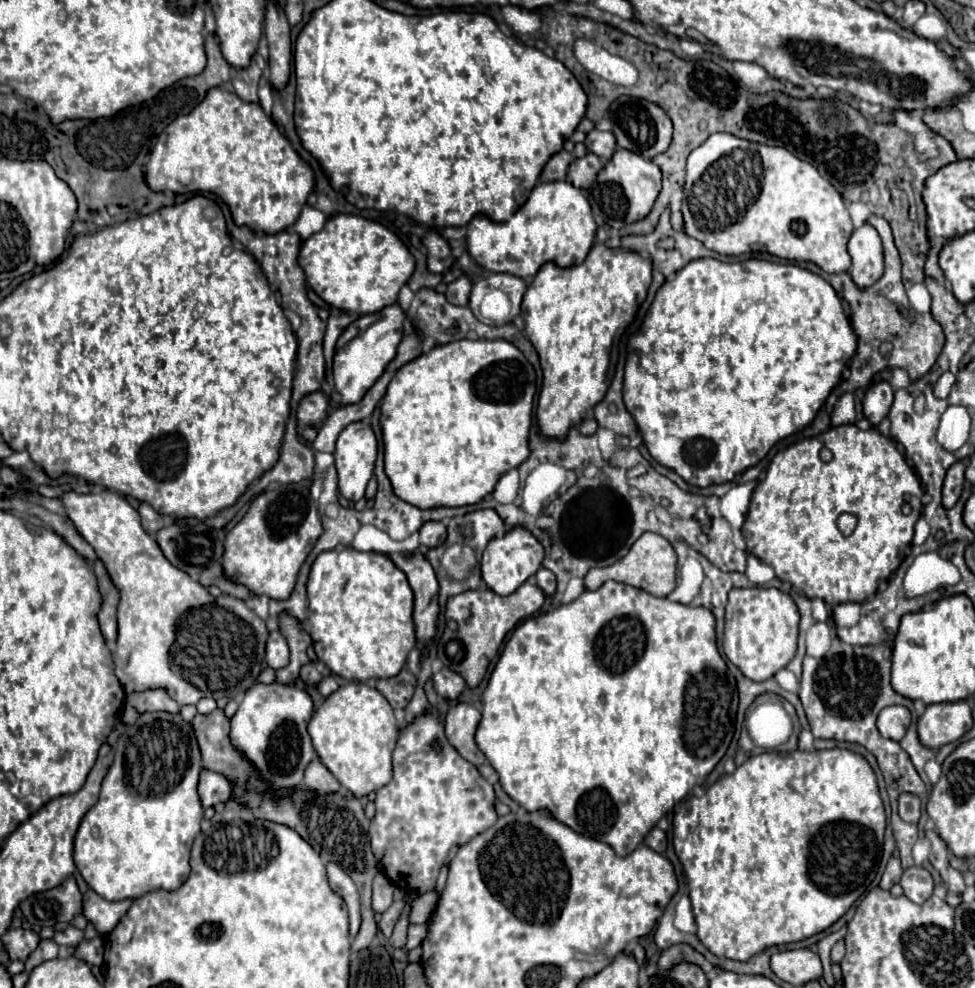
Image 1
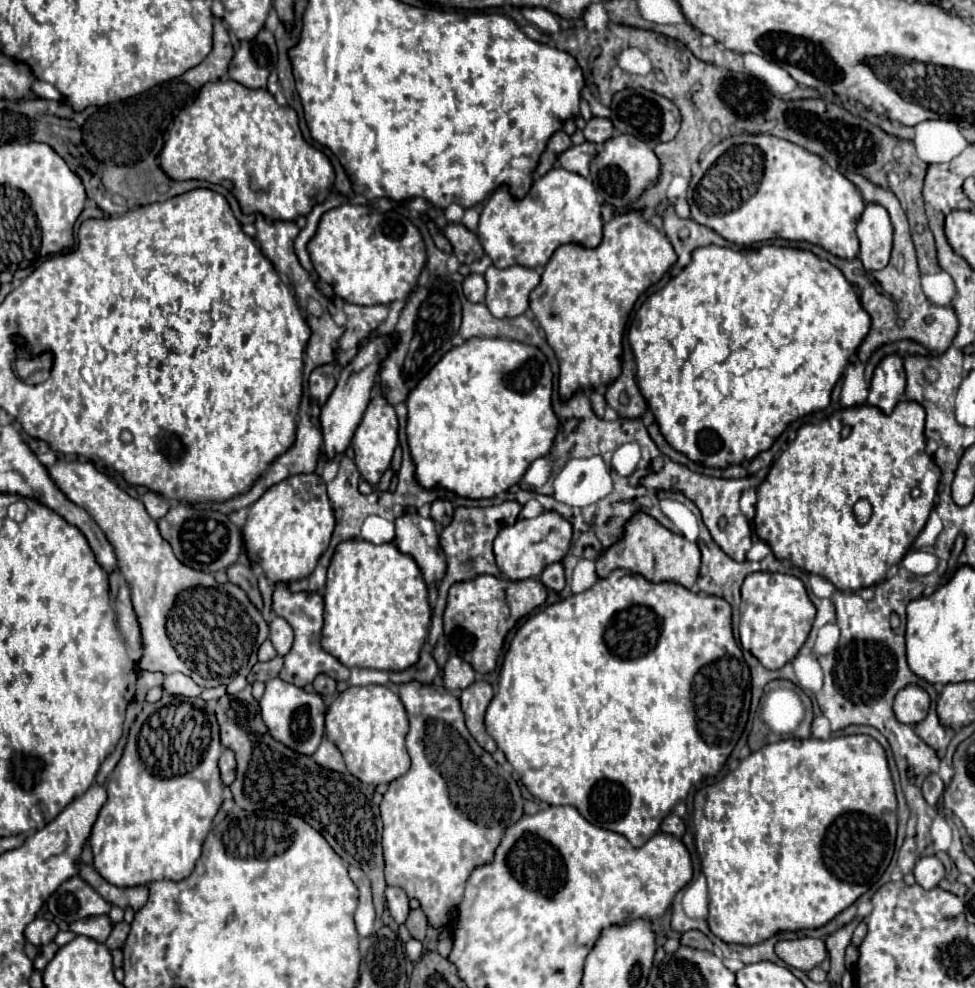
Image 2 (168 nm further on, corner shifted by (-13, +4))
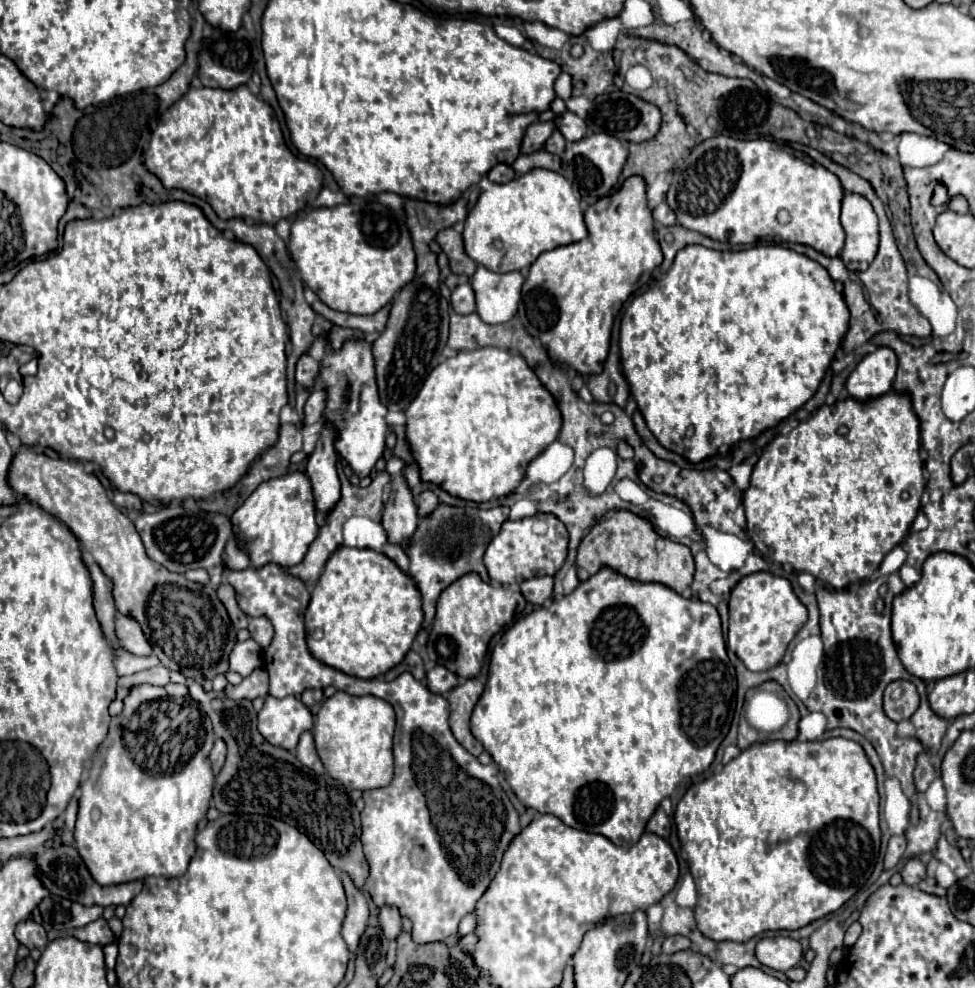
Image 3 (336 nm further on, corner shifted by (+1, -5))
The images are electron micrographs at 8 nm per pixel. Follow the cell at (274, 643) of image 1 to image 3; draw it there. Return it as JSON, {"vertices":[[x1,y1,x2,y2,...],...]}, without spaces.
{"vertices":[[250,617,248,631,250,631,250,637,262,649,266,649,268,647,268,641,272,641,272,623,268,621,268,617]]}

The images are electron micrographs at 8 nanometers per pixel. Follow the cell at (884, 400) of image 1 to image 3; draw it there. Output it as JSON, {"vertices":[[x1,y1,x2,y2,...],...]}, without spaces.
{"vertices":[[878,347,876,351,868,353,850,373,846,381,848,393,858,401,888,393,892,389,896,365,896,353,890,347]]}

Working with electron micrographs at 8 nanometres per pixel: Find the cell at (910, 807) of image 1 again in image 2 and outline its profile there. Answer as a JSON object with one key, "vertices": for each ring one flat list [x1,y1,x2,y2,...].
{"vertices":[[930,774,930,776,924,780,924,784,922,784,922,796,924,796,924,800,926,800,930,806,936,806,938,798,942,796,942,792,944,792,944,782,940,780,938,774]]}

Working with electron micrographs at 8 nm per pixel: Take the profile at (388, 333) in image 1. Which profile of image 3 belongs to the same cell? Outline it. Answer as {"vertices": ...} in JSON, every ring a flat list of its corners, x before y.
{"vertices":[[324,423,322,437,316,443,314,453,308,457,308,477,312,481,316,511,328,515,340,501,340,479,336,473,336,431,332,425]]}

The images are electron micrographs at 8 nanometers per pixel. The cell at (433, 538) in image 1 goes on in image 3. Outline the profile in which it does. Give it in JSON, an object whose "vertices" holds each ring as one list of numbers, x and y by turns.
{"vertices":[[422,491,422,493,416,497,416,505,418,505,418,513,420,513,422,517,426,517,428,513,432,513,432,509,436,509,438,497,436,497,432,491]]}

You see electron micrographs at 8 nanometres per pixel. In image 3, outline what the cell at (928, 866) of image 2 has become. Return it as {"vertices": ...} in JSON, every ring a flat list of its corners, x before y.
{"vertices":[[910,859,900,873,902,873,902,879,906,885,916,887,926,877,926,865,920,859]]}

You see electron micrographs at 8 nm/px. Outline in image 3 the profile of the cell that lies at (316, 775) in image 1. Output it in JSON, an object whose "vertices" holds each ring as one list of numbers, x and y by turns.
{"vertices":[[304,731,300,735,300,741,296,745,296,757,300,759,302,765,308,765,308,769,312,769,316,773,324,773,324,765,314,749,314,739,312,739,310,731]]}

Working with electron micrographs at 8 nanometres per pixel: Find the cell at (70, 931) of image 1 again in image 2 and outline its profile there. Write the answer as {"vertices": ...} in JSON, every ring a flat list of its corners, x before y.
{"vertices":[[90,916,86,920,78,920,78,922,70,924,70,930,74,934,88,936,96,942,104,942,112,930,112,924,110,924,108,916]]}

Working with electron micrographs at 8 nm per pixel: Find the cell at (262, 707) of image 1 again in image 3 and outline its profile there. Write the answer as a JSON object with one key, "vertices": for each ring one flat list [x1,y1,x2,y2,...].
{"vertices":[[266,697,266,703,258,713,258,731,268,743,294,751,300,733,308,729,312,729,312,713,300,699]]}

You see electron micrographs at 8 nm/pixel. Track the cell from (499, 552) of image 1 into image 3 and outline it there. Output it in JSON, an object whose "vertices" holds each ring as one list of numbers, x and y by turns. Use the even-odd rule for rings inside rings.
{"vertices":[[536,513,518,521,504,521,500,533,490,541,484,555,484,565,490,577,498,583,522,583,540,575,554,575,568,555,568,531,564,523,552,513],[546,525,544,533,538,533,534,527]]}

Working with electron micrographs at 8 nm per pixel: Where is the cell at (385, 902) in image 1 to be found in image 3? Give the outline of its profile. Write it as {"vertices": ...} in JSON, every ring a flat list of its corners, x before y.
{"vertices":[[396,907,380,909,380,927,388,939,396,939,402,933,402,917]]}

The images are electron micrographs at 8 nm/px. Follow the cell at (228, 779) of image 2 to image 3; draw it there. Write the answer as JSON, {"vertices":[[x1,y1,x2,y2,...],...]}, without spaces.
{"vertices":[[218,737,216,743,214,743,214,749,212,749,212,753,210,753,210,761,212,761,214,773,218,773,218,771,222,769,224,759,226,759,226,743,224,743,224,739]]}

